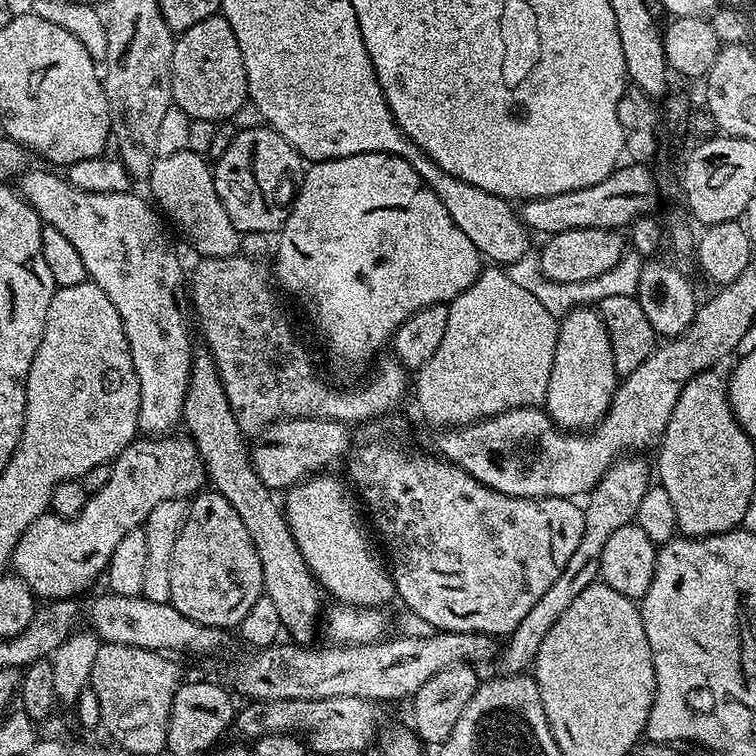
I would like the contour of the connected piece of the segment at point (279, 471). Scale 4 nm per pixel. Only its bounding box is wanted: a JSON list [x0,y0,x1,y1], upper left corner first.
[251,419,353,490]

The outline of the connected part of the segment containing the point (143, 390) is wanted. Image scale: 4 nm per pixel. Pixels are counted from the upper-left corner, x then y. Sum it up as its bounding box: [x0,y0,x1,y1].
[18,166,194,436]

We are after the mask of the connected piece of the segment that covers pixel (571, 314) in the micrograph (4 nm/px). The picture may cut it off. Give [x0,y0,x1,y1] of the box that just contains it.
[546,307,617,430]

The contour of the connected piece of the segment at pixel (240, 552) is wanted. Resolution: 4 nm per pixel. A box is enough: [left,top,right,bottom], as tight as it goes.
[170,490,264,629]

